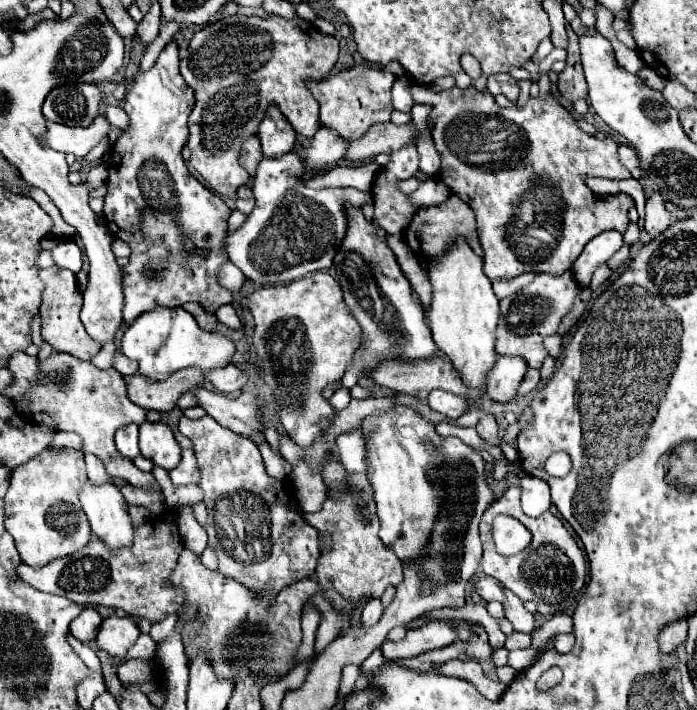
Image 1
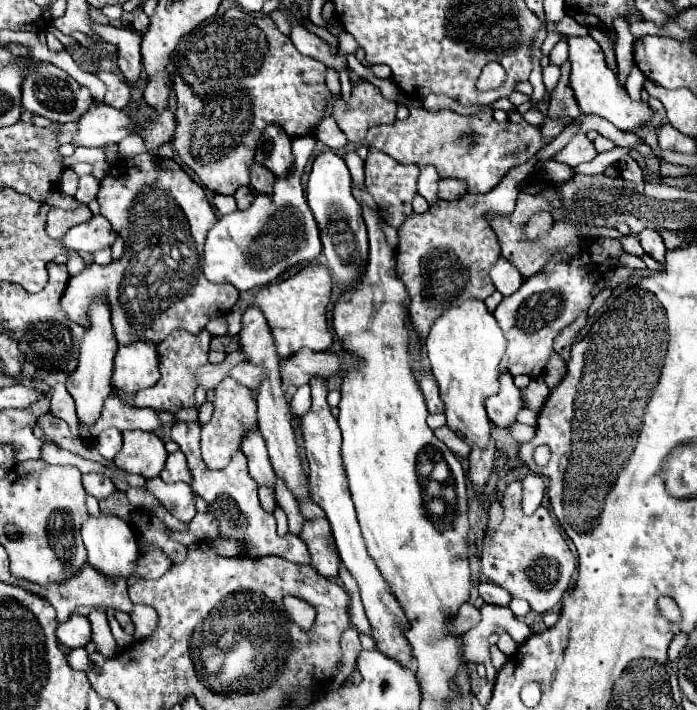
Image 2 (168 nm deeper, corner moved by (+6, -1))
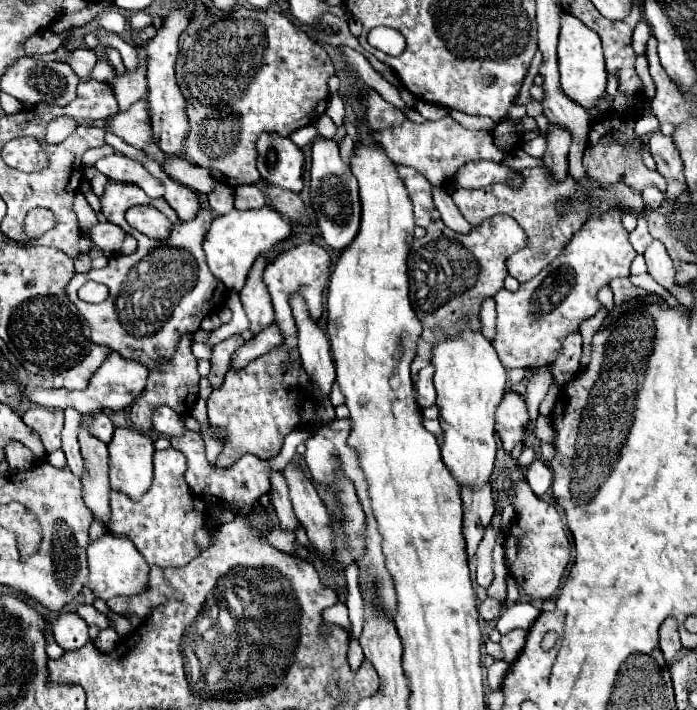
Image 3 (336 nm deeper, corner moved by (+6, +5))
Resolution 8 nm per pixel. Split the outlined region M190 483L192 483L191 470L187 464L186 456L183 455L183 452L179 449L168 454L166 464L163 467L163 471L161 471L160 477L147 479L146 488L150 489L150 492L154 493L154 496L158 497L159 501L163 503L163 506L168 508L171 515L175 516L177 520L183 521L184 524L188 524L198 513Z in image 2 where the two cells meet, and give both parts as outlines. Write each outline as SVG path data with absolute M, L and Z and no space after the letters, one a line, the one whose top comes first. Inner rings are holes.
M181 449L168 454L160 480L164 483L192 483L191 470Z
M156 477L147 479L146 488L158 497L171 515L183 521L184 524L191 522L197 515L198 511L190 483L164 483L160 477Z

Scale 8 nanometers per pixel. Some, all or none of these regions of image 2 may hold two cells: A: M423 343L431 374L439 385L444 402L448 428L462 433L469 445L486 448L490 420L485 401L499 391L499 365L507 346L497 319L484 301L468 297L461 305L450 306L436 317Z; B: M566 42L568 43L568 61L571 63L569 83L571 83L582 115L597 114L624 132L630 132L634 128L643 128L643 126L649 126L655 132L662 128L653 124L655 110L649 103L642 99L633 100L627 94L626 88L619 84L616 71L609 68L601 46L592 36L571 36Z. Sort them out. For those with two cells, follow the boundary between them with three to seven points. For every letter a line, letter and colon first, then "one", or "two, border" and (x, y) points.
A: one
B: one

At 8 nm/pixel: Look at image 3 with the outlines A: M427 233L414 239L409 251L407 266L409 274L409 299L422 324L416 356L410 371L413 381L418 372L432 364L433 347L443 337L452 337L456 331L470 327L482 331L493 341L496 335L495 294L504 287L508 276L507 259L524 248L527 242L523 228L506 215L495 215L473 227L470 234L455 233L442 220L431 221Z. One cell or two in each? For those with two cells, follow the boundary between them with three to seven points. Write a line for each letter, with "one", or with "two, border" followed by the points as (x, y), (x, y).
A: two, border (493, 298), (488, 297), (481, 305), (479, 318), (482, 330)

